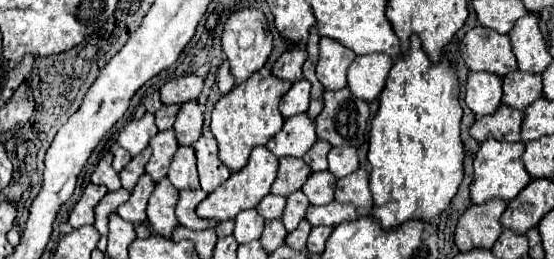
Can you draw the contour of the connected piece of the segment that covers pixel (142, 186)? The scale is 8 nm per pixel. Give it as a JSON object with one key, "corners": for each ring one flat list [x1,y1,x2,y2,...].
{"corners":[[143,173,143,175,139,177,135,189,131,191,131,197,129,197,123,205,119,205,117,215,123,217,123,219,127,219,127,221,133,223,133,225,145,223,145,207,147,207,149,195,153,193,153,187,155,187,153,179,151,179,147,173]]}

